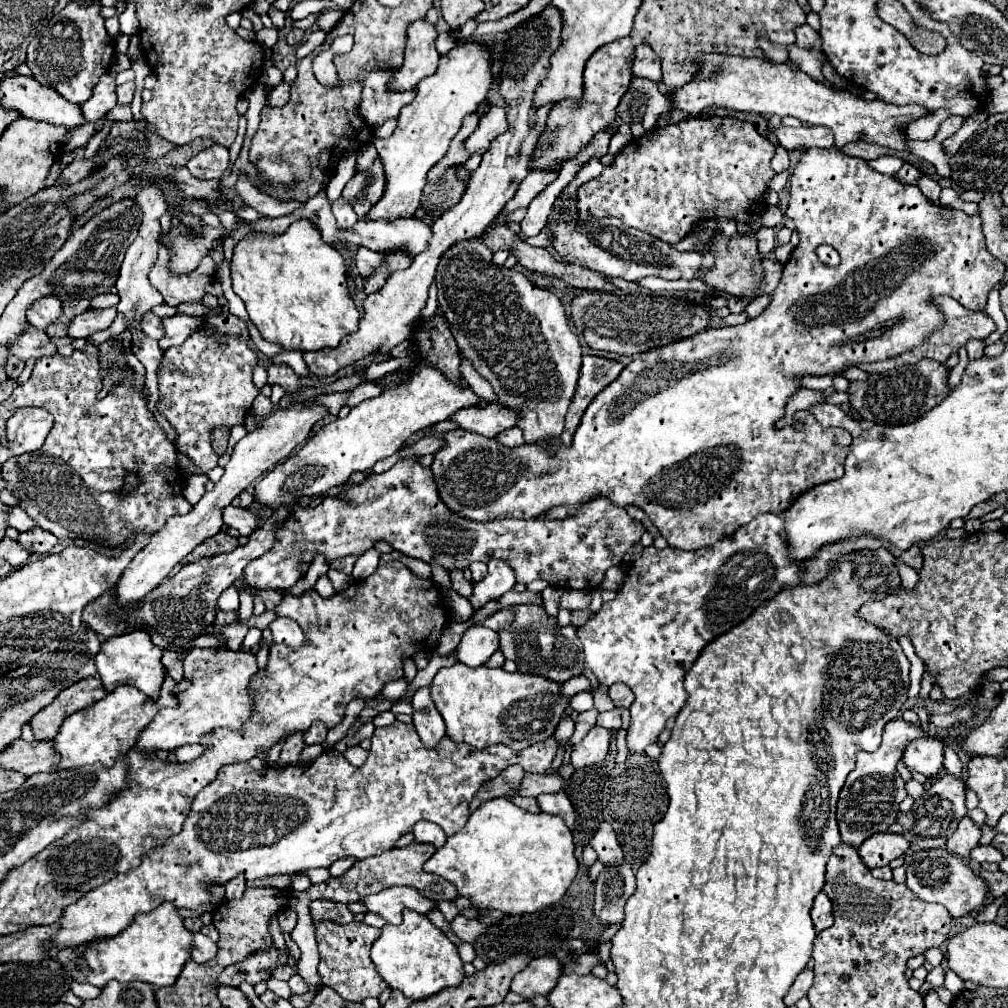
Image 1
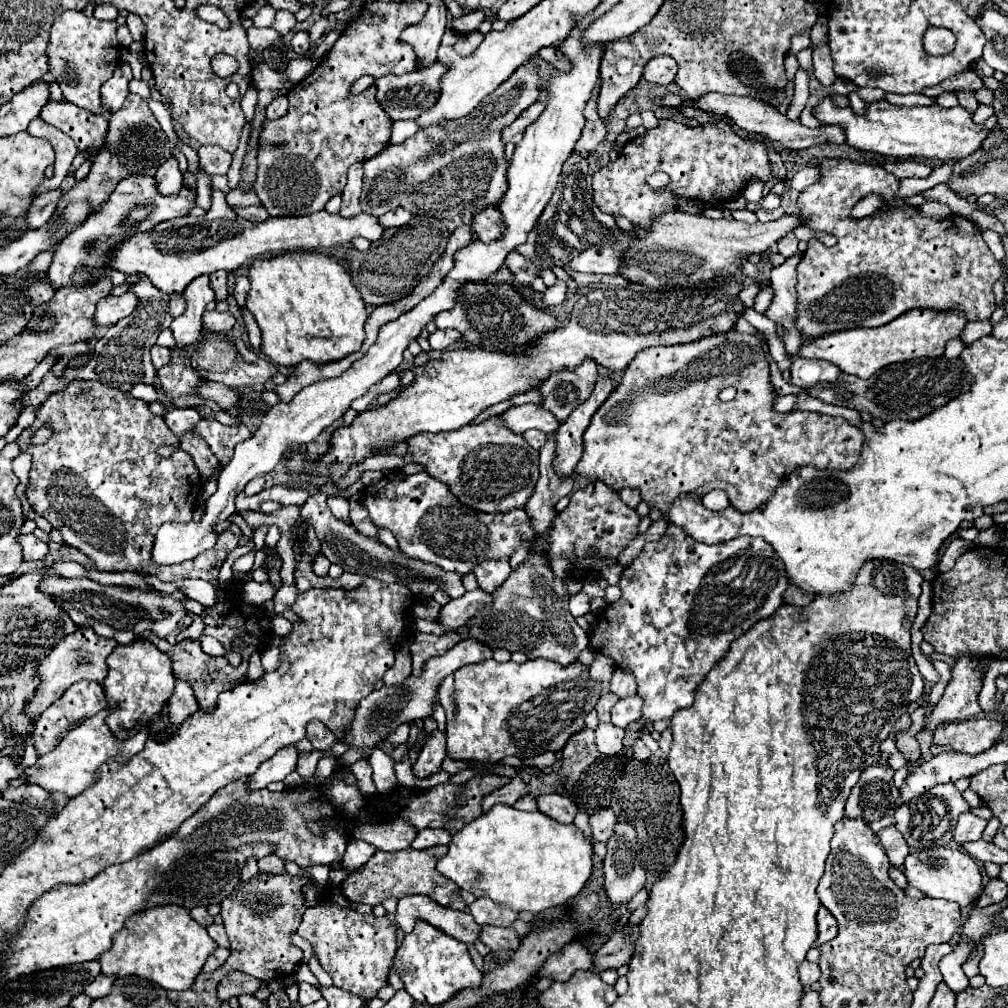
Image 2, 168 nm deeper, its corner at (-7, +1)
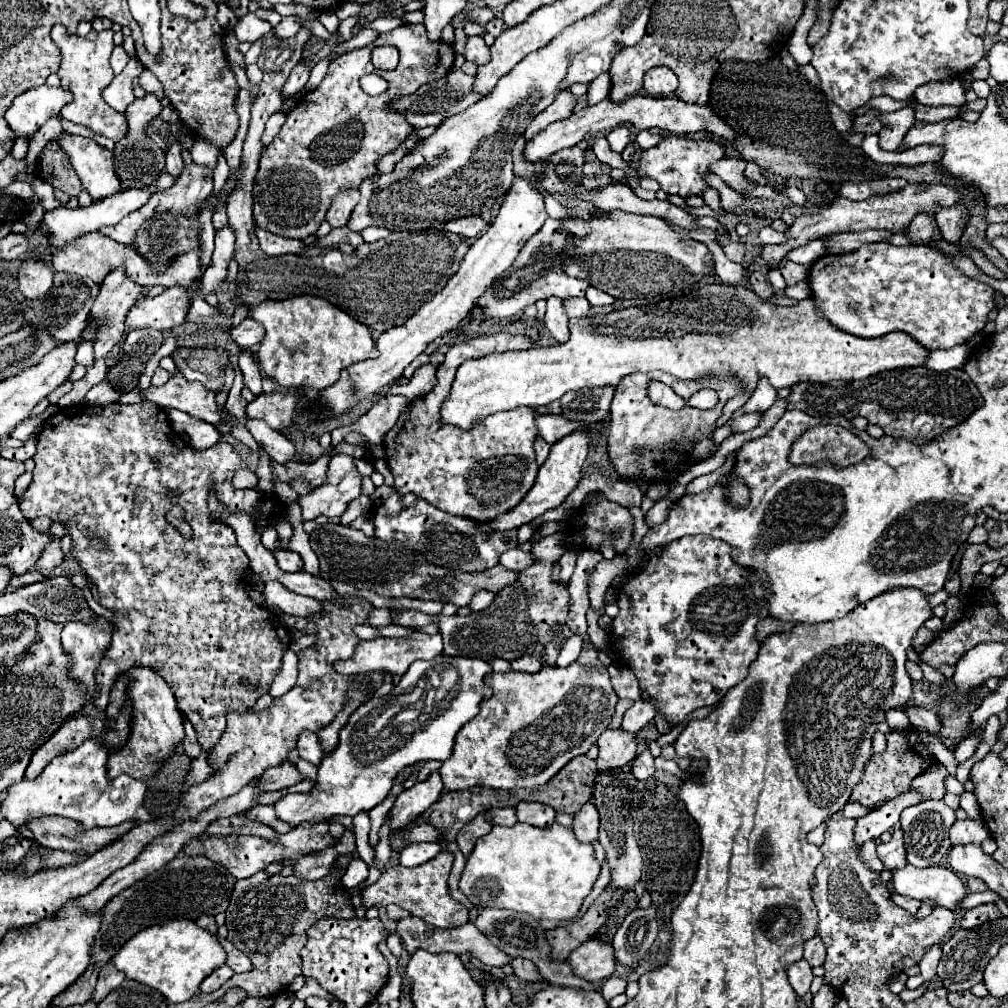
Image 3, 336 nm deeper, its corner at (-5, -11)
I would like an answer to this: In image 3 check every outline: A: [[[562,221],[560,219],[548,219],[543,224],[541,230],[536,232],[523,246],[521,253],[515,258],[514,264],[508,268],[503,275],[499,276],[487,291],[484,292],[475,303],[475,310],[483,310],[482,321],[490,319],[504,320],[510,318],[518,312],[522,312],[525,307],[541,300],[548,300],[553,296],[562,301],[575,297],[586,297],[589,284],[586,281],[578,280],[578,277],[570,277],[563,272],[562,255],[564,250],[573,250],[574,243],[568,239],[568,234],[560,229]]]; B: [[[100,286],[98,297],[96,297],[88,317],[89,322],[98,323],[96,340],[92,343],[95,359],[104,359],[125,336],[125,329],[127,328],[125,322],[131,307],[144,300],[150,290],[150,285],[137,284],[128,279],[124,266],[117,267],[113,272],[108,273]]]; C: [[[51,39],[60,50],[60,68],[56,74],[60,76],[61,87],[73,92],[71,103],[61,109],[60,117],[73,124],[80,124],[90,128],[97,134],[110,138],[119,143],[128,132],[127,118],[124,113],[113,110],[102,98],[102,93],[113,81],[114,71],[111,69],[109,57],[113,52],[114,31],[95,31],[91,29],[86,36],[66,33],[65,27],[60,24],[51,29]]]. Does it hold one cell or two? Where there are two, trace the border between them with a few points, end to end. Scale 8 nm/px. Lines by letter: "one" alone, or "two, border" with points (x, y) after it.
A: one
B: one
C: one

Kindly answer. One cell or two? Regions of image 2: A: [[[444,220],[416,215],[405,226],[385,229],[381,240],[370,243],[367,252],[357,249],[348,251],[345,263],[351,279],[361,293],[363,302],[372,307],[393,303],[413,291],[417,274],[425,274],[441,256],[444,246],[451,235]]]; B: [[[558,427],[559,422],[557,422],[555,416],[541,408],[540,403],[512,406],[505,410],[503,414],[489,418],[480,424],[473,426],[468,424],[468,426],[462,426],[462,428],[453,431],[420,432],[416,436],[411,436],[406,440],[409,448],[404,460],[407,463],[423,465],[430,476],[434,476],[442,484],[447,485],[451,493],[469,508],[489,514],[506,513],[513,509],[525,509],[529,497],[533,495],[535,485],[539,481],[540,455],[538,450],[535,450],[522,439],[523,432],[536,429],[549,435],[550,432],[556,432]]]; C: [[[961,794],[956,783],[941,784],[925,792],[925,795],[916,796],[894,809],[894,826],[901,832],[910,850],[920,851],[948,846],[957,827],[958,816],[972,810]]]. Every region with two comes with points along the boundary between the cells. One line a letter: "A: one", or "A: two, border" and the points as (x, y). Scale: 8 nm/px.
A: one
B: two, border (497, 416), (507, 428), (521, 435)
C: one

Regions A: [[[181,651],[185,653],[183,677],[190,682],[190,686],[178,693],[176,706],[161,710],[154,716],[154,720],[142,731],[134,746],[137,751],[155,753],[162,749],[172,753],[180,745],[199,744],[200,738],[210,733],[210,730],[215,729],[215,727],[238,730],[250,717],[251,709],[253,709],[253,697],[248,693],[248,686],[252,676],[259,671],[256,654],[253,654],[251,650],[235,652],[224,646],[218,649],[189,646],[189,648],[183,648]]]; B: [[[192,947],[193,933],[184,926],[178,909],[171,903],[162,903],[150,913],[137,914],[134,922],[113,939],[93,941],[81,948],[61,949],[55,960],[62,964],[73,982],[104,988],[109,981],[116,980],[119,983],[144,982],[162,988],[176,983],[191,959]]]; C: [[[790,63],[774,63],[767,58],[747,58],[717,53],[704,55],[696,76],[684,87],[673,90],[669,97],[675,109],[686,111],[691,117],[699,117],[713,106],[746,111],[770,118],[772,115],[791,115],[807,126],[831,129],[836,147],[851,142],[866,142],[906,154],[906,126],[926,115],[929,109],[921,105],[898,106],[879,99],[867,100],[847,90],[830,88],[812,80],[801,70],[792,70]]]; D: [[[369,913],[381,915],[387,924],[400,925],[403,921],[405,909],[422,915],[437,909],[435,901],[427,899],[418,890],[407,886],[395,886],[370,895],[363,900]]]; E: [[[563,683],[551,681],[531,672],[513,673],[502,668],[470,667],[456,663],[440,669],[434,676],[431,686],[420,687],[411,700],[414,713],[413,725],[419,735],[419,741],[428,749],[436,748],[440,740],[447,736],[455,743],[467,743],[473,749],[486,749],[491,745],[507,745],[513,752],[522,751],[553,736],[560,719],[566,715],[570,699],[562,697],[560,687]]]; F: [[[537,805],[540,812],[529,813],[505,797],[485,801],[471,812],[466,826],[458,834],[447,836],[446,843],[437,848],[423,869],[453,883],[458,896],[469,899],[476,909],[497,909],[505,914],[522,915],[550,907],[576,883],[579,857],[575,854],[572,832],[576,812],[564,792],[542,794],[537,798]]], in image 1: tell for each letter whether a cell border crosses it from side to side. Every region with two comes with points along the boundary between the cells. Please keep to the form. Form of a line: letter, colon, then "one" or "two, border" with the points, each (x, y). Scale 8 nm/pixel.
A: one
B: one
C: one
D: one
E: two, border (431, 686), (430, 696), (443, 719), (445, 735)
F: two, border (540, 812), (557, 814), (571, 831)

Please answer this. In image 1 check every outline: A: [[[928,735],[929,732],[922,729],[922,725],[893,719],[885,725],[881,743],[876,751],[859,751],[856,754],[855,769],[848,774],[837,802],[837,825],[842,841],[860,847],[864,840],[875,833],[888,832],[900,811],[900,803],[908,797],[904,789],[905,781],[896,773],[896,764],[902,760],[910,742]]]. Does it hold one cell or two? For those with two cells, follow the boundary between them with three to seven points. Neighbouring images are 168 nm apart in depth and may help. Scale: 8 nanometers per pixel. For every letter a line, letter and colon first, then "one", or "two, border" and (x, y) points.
A: one

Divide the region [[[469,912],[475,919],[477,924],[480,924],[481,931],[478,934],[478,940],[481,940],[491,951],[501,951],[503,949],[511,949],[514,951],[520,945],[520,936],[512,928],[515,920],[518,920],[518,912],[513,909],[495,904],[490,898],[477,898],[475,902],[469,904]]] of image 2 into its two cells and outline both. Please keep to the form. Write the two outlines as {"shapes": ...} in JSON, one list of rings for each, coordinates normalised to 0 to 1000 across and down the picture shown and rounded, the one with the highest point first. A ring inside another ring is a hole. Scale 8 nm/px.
{"shapes":[[[[473,891],[465,897],[465,905],[476,919],[507,920],[514,913],[514,905],[509,902],[491,897],[486,891]]],[[[477,919],[474,933],[477,933],[487,943],[507,941],[510,943],[516,938],[516,929],[508,920]]]]}

